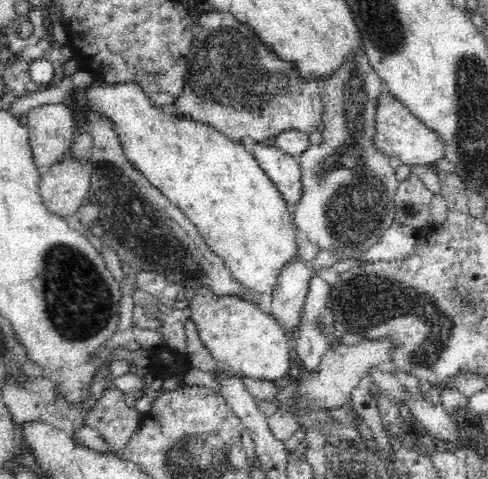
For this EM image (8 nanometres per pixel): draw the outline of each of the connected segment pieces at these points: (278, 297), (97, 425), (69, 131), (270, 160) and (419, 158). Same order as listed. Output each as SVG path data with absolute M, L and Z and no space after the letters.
M297 261L285 269L272 293L272 316L290 332L298 321L312 275L312 270Z
M116 388L104 392L100 404L85 417L88 426L104 433L114 447L124 448L133 430L142 420L142 414L128 406L124 393Z
M62 103L46 104L27 114L28 136L38 168L61 161L72 146L78 123Z
M271 142L256 144L253 154L282 191L290 210L296 212L303 190L301 157L288 154Z
M385 90L378 100L376 130L378 146L386 153L398 157L405 165L426 166L446 157L448 147L444 135L436 129L430 129L388 90Z

